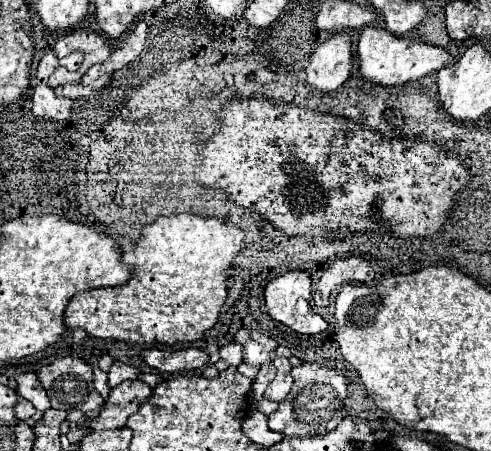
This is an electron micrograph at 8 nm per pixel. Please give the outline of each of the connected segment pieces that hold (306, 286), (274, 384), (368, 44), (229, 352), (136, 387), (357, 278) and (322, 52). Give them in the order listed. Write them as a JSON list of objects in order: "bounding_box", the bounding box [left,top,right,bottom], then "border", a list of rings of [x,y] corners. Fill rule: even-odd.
[{"bounding_box":[266,270,328,334],"border":[[[292,270],[266,286],[266,308],[274,320],[300,334],[320,334],[328,324],[309,306],[310,298],[312,280],[308,272]]]},{"bounding_box":[264,358,292,402],"border":[[[276,358],[276,360],[274,360],[274,366],[276,366],[278,372],[276,372],[276,378],[268,384],[264,396],[266,396],[268,400],[282,402],[282,400],[286,398],[286,394],[290,392],[290,388],[292,388],[292,376],[290,376],[292,366],[290,366],[288,358]]]},{"bounding_box":[358,26,454,86],"border":[[[366,26],[358,40],[358,60],[360,60],[360,72],[364,78],[374,80],[382,86],[396,86],[406,84],[410,80],[418,80],[430,72],[436,72],[448,64],[454,62],[450,52],[440,46],[426,44],[416,38],[400,38],[388,30],[380,30],[374,26]]]},{"bounding_box":[216,344,242,372],"border":[[[226,344],[220,348],[220,360],[216,362],[216,368],[222,372],[228,366],[238,366],[242,362],[242,348],[240,344]]]},{"bounding_box":[86,380,152,430],"border":[[[126,380],[120,386],[112,388],[104,408],[100,414],[86,422],[90,430],[108,430],[108,428],[122,428],[126,420],[138,412],[140,404],[152,394],[152,388],[140,380]]]},{"bounding_box":[314,256,374,300],"border":[[[350,256],[350,258],[342,258],[336,260],[328,266],[328,270],[318,278],[318,282],[314,284],[314,298],[316,300],[328,300],[328,296],[332,292],[336,292],[336,288],[340,288],[342,284],[348,282],[372,282],[374,280],[374,270],[368,264],[368,260],[358,258],[358,256]]]},{"bounding_box":[306,32,352,92],"border":[[[346,32],[332,34],[312,54],[312,62],[306,68],[308,82],[316,90],[332,92],[342,86],[352,68],[352,40]]]}]

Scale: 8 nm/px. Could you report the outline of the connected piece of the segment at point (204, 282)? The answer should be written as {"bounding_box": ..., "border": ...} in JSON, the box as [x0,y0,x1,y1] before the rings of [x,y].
{"bounding_box":[64,212,244,344],"border":[[[188,212],[160,216],[144,226],[136,250],[122,256],[136,268],[134,278],[122,286],[76,294],[64,314],[66,326],[82,328],[96,338],[138,344],[196,342],[218,322],[228,296],[228,270],[244,246],[244,232],[232,222]]]}

